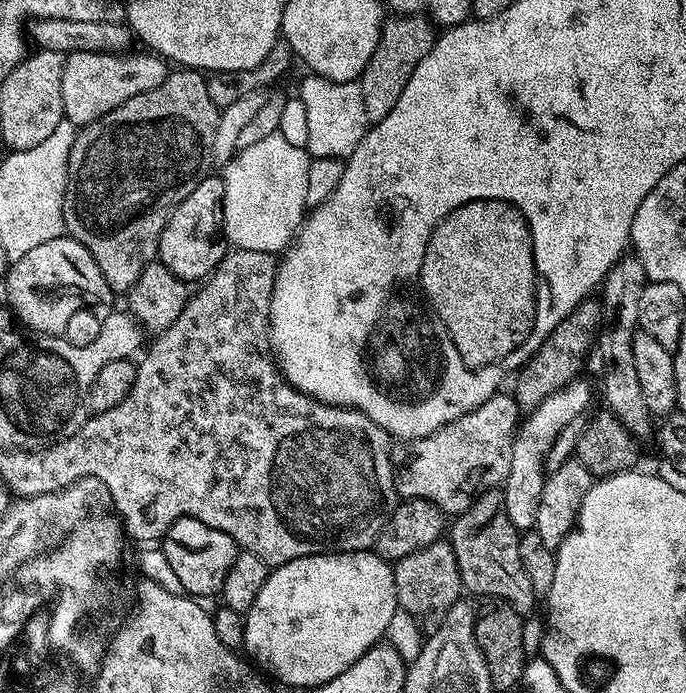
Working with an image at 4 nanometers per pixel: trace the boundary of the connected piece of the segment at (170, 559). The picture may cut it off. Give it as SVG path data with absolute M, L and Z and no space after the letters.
M183 516L178 518L166 530L162 541L162 549L166 562L174 570L175 576L185 588L187 595L210 595L215 597L224 585L230 566L234 566L238 549L230 534L222 534L222 530L214 530L214 526L206 526L206 522L198 522L198 518Z

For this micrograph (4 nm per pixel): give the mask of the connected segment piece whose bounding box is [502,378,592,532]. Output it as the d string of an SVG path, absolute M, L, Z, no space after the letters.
M584 378L572 380L562 390L543 400L538 407L531 409L521 421L511 448L510 471L502 485L504 509L507 517L518 531L531 531L536 524L538 504L541 501L545 478L545 456L558 435L570 424L579 419L592 400L592 388Z

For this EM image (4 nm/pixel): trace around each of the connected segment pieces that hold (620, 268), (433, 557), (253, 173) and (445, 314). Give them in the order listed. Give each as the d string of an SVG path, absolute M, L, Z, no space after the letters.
M625 254L605 274L604 283L598 289L600 330L594 348L604 359L600 364L600 380L604 383L604 400L608 403L605 405L607 411L618 417L626 430L637 438L651 437L654 432L654 420L642 399L642 386L638 383L638 370L634 367L632 353L634 334L638 330L638 298L649 282L642 262L634 254Z
M447 539L435 540L420 552L392 564L396 602L403 611L416 619L421 629L434 630L446 618L446 610L462 598L462 587L455 552Z
M280 132L241 149L223 167L223 237L235 249L272 255L285 251L303 225L308 204L307 175L312 158L305 148L293 146Z
M480 199L464 203L453 210L444 220L440 220L434 231L432 231L430 242L427 243L426 254L423 255L418 286L427 305L429 302L435 314L433 314L433 317L437 320L437 323L443 325L444 329L447 330L448 336L454 342L454 346L463 360L463 364L468 368L475 370L501 363L505 357L521 345L522 341L528 340L528 336L533 330L533 319L536 317L536 286L538 281L536 279L534 256L532 235L529 232L529 226L524 215L504 200Z

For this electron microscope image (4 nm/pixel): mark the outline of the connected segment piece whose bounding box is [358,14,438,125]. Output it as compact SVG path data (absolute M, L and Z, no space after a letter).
M396 14L385 19L380 27L378 46L374 46L374 54L370 54L370 62L366 62L366 70L358 81L369 125L377 124L386 118L386 114L390 114L390 110L394 110L394 102L402 98L402 90L406 90L410 74L414 74L414 70L418 70L418 62L430 54L437 35L432 21L423 14Z

